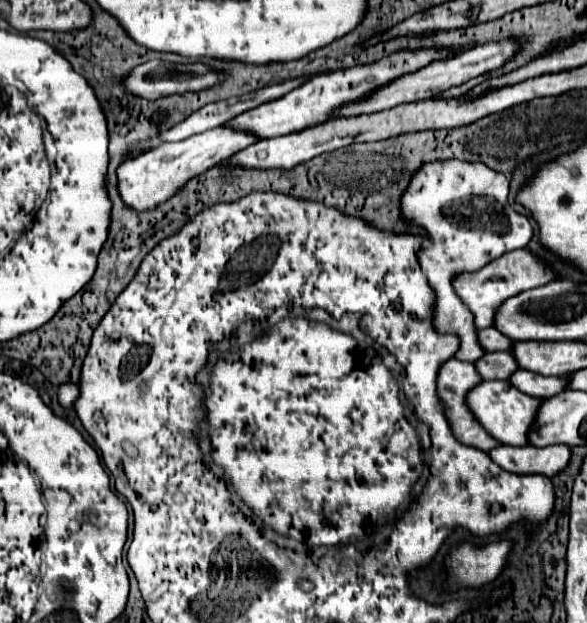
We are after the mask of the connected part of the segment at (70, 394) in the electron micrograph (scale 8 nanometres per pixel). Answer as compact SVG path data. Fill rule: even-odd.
M69 383L65 387L59 387L59 403L63 407L71 407L73 405L73 399L77 399L77 385Z

